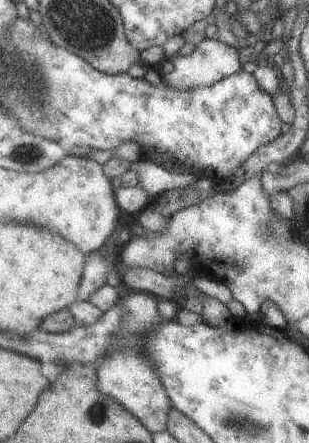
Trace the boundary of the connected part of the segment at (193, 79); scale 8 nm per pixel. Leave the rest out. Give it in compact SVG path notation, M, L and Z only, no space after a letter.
M203 38L195 45L194 50L189 55L175 56L175 54L172 54L166 58L172 63L172 71L162 75L161 80L167 86L179 90L212 85L219 82L223 77L232 75L241 69L237 50L218 39Z

